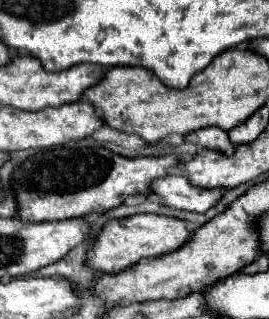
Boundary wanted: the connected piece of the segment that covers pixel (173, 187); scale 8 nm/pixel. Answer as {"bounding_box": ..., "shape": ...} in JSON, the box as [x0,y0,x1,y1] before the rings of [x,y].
{"bounding_box":[150,176,222,212],"shape":[[[164,176],[154,180],[150,190],[160,198],[164,206],[188,212],[206,212],[222,198],[222,190],[196,188],[184,176]]]}

